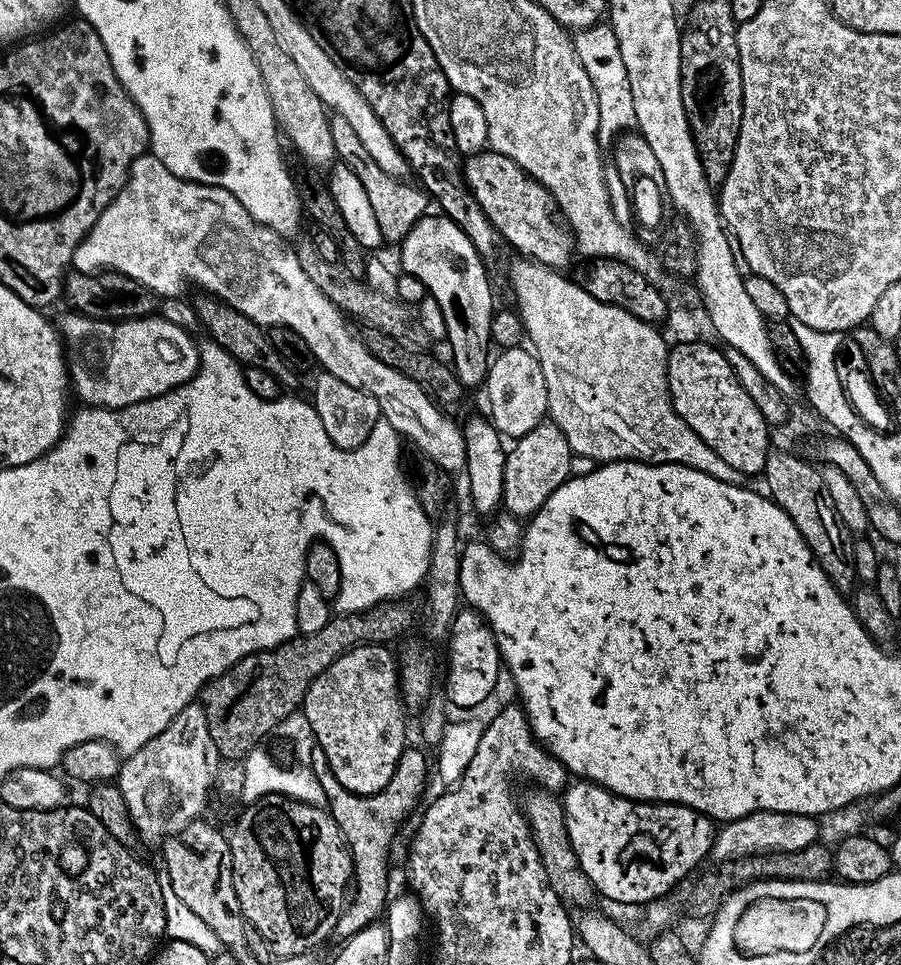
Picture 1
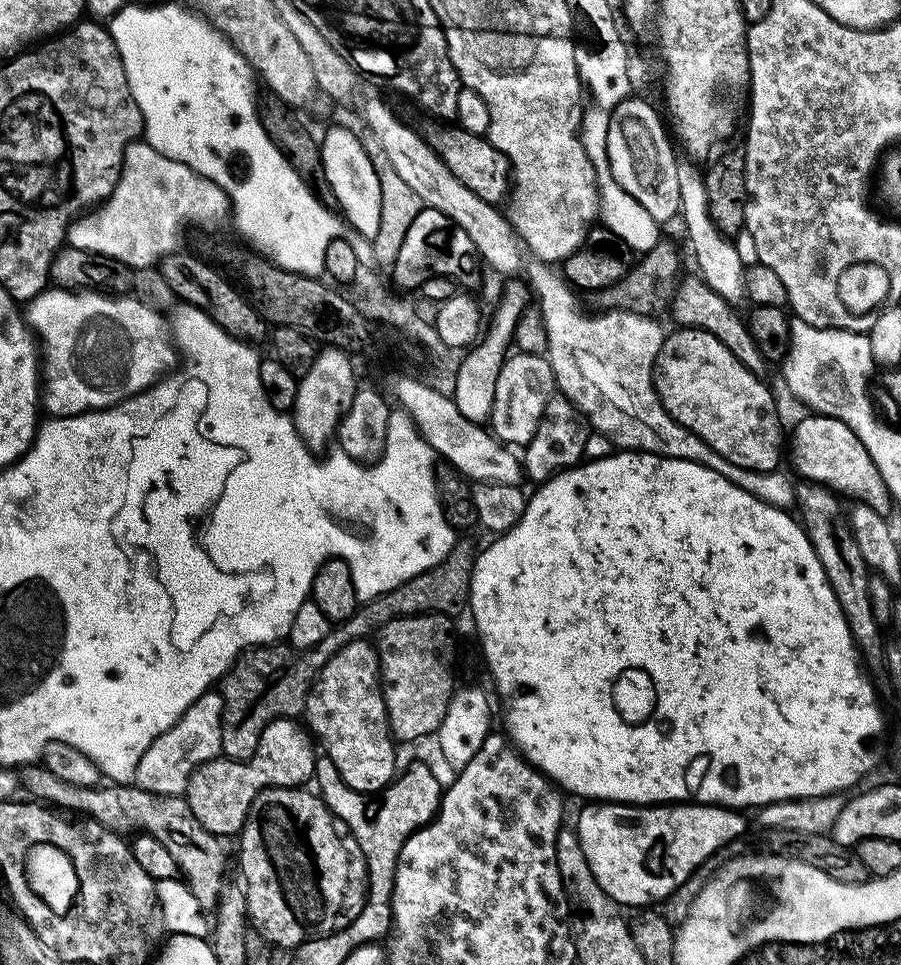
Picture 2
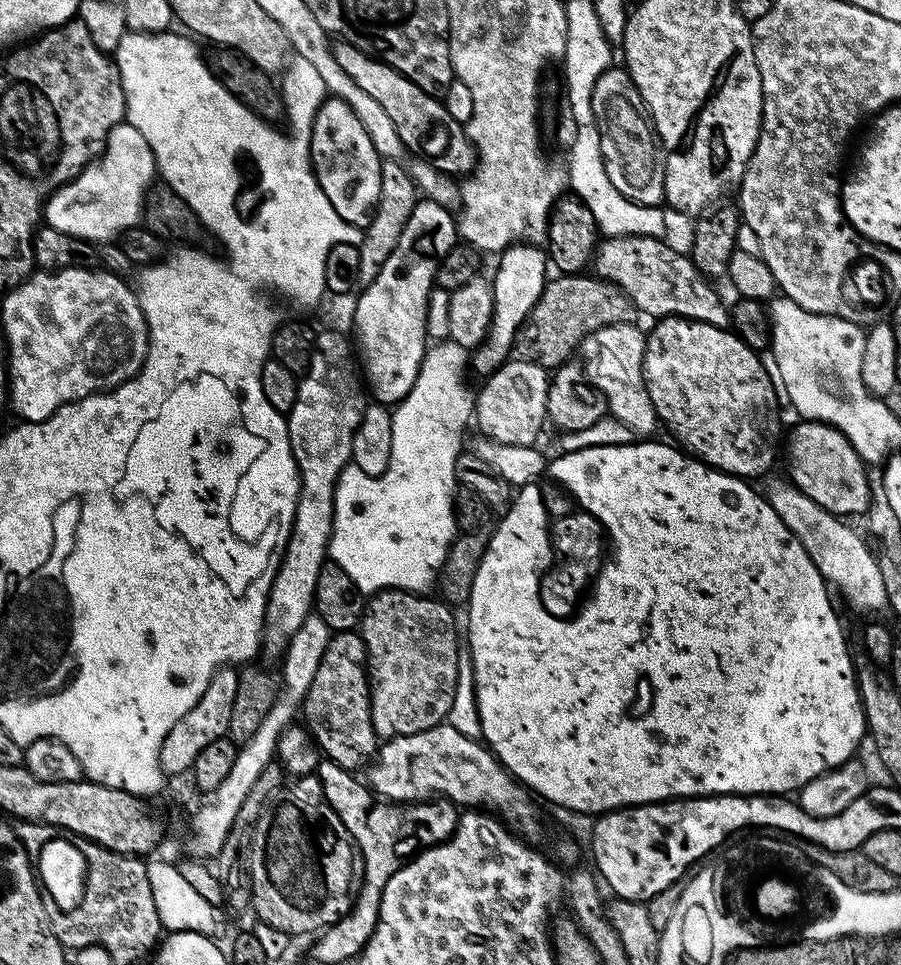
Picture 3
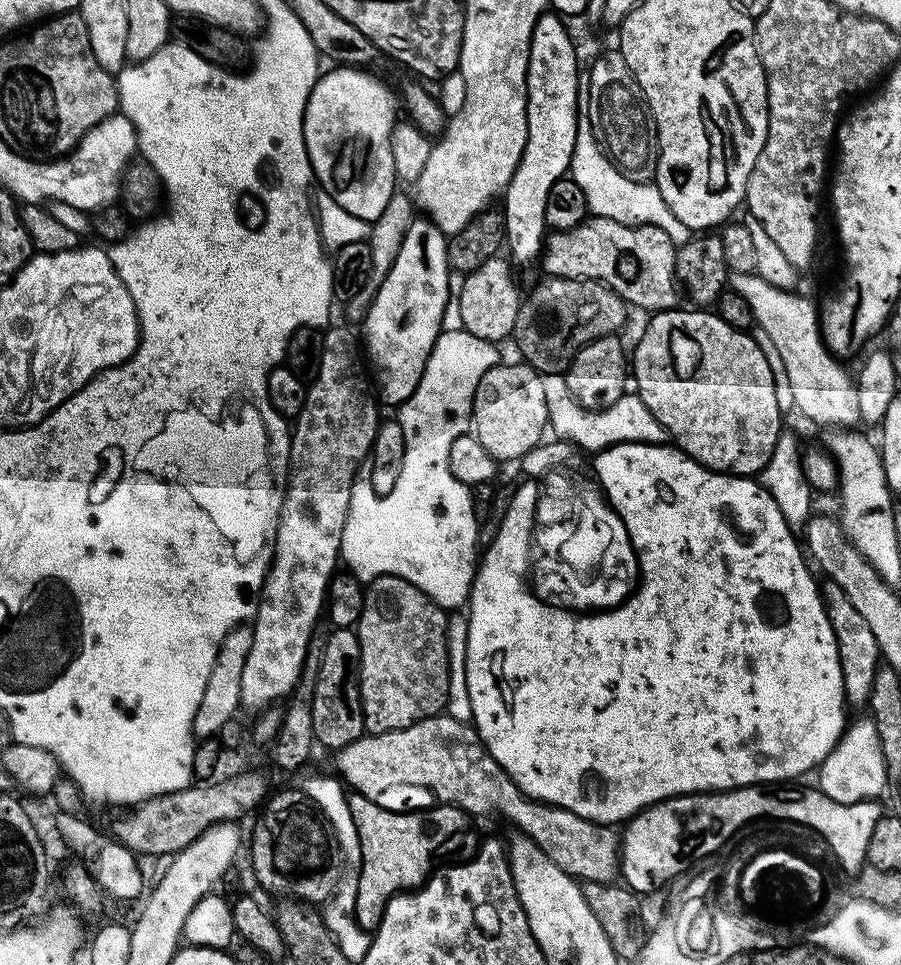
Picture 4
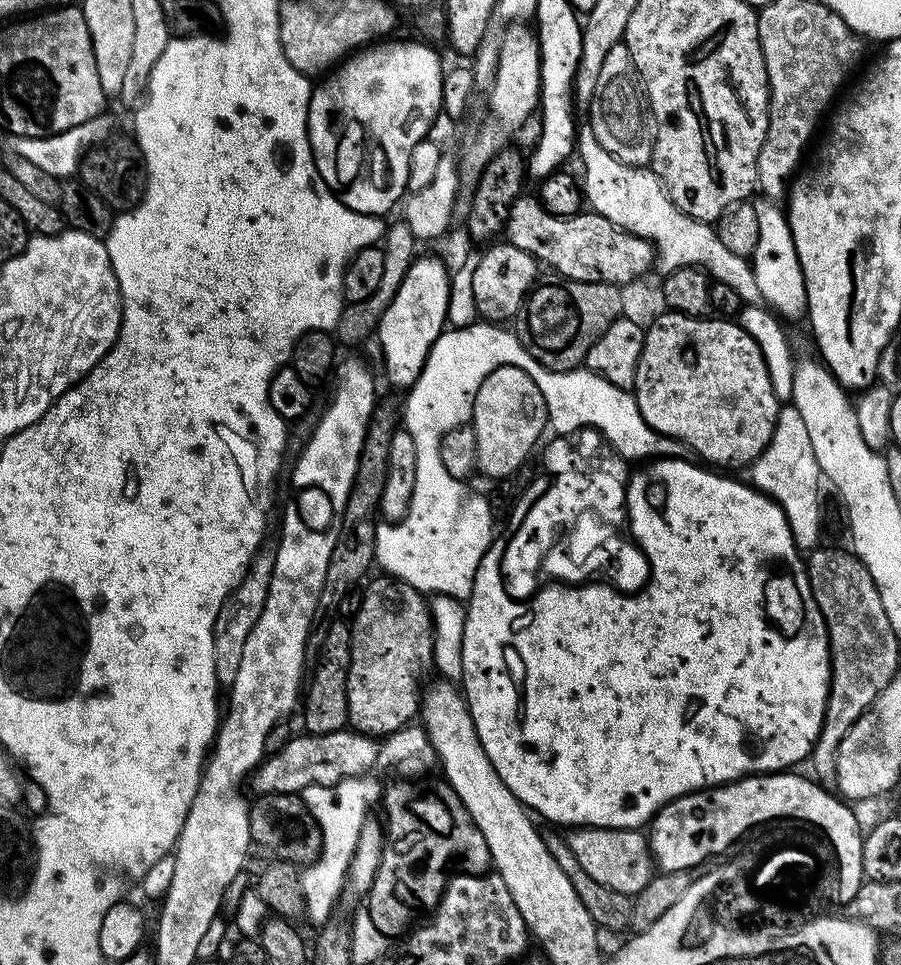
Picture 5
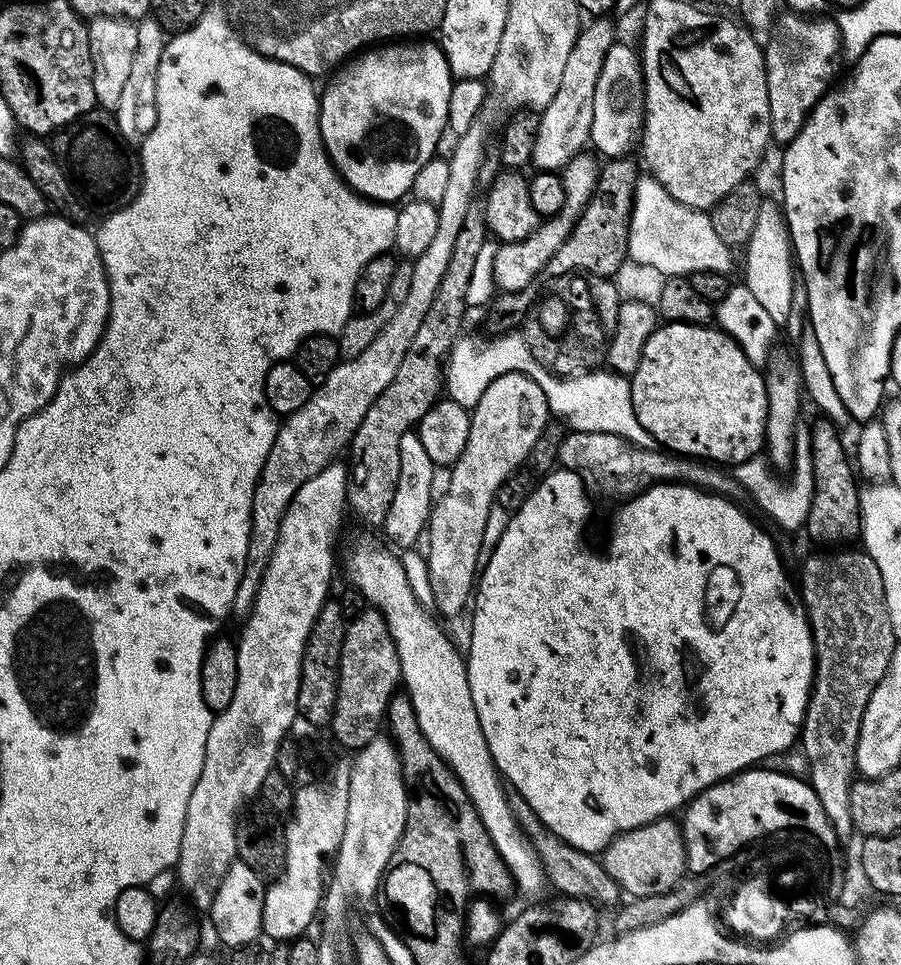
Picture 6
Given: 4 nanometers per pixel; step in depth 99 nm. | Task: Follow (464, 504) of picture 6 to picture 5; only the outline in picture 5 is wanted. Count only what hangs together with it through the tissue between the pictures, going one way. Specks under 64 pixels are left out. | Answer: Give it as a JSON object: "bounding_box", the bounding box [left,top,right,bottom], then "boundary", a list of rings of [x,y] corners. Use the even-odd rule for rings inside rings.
{"bounding_box":[470,365,548,477],"boundary":[[[512,365],[494,370],[478,388],[476,400],[473,402],[470,425],[477,438],[475,467],[488,476],[511,477],[532,456],[532,447],[539,442],[540,435],[543,434],[544,428],[546,430],[548,423],[546,402],[529,374]]]}

